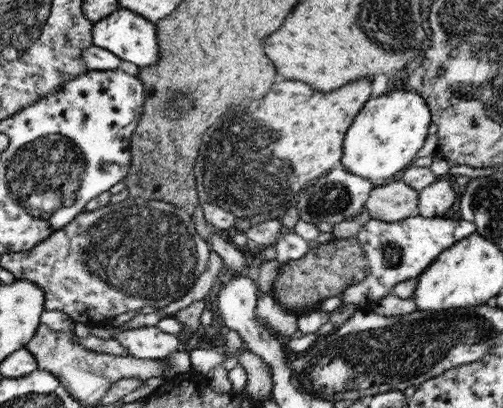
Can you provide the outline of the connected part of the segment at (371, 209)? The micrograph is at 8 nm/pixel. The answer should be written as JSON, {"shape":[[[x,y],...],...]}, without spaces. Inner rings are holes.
{"shape":[[[403,181],[379,184],[371,190],[365,210],[371,219],[399,222],[421,214],[418,198],[419,191]]]}

